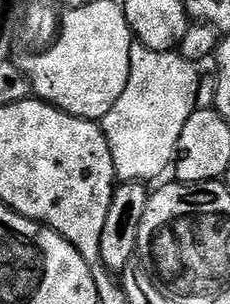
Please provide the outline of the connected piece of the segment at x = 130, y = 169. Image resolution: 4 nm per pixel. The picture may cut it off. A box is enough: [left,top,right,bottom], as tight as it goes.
[100,41,200,185]

